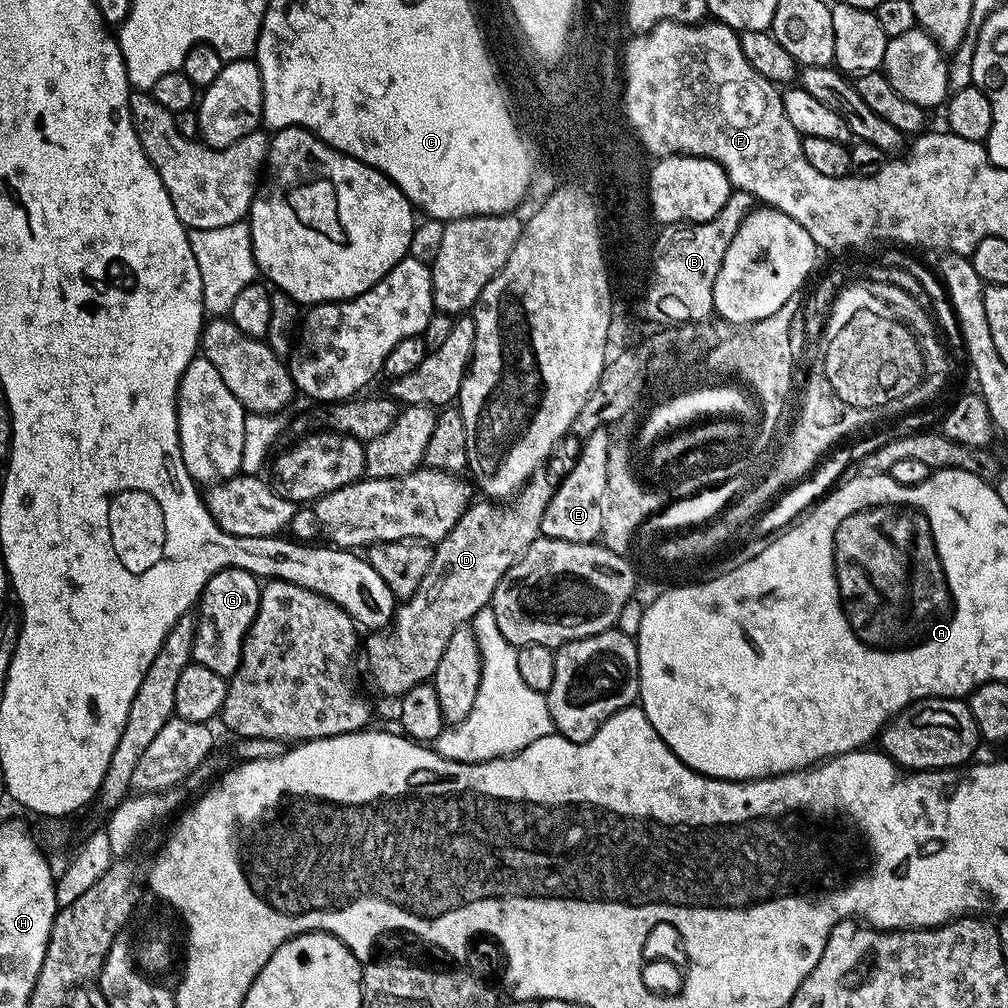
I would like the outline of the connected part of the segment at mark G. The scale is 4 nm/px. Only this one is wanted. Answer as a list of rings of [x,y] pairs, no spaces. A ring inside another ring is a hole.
[[[223,568],[212,575],[198,601],[198,619],[192,651],[195,663],[206,666],[206,670],[214,670],[214,674],[225,678],[231,678],[236,673],[244,639],[258,614],[261,587],[258,577],[241,568]]]

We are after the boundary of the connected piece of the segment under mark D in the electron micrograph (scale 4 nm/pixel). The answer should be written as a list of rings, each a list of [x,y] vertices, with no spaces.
[[[571,435],[561,438],[560,445],[553,450],[548,463],[528,479],[528,483],[512,497],[507,506],[497,506],[487,498],[477,499],[462,514],[462,518],[458,518],[454,527],[433,547],[430,570],[426,570],[426,578],[422,578],[418,590],[414,590],[410,599],[403,601],[397,607],[390,626],[373,631],[369,635],[372,637],[369,638],[368,645],[365,648],[363,645],[363,655],[364,652],[368,655],[368,668],[372,671],[372,684],[382,695],[399,698],[405,696],[414,686],[431,681],[433,674],[438,670],[438,661],[442,659],[442,653],[450,643],[450,637],[454,635],[454,630],[465,627],[480,610],[491,605],[494,590],[498,582],[502,582],[506,570],[510,570],[510,566],[514,566],[520,555],[535,540],[540,539],[542,514],[548,503],[552,501],[556,487],[561,484],[565,474],[572,469],[574,462],[578,462],[580,457],[580,444],[572,439]]]

